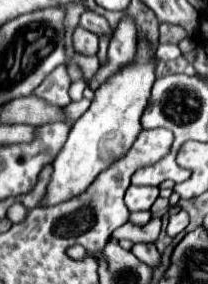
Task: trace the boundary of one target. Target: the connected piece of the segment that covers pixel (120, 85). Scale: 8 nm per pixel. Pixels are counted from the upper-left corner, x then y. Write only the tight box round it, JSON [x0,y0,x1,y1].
[41,39,157,207]

